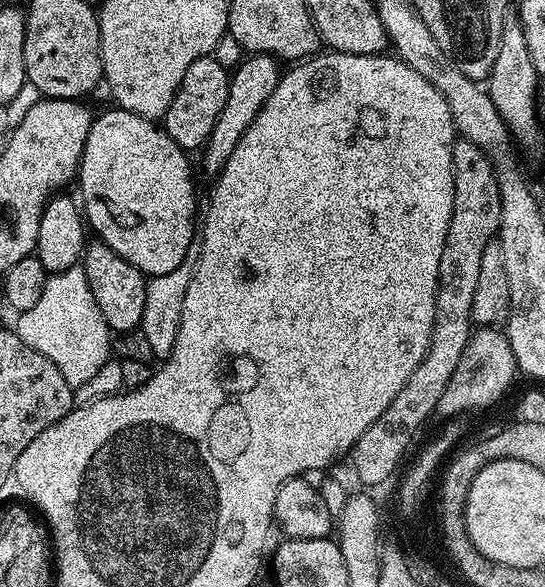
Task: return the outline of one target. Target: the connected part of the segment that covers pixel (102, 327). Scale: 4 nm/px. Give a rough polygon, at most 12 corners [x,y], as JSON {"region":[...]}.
{"region":[[84,269],[51,273],[16,335],[73,388],[109,363],[112,331]]}

